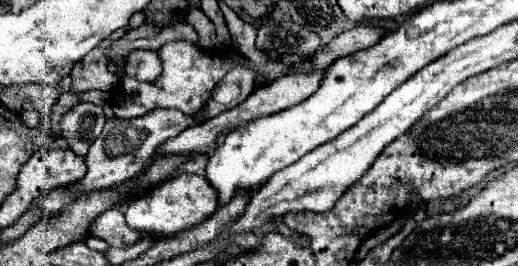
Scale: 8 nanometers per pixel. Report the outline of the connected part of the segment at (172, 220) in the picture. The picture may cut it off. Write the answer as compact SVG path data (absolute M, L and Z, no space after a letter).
M180 174L170 178L146 194L130 200L126 210L126 224L138 232L164 232L174 234L198 224L198 220L206 220L214 212L214 188L206 184L204 178L196 174Z

